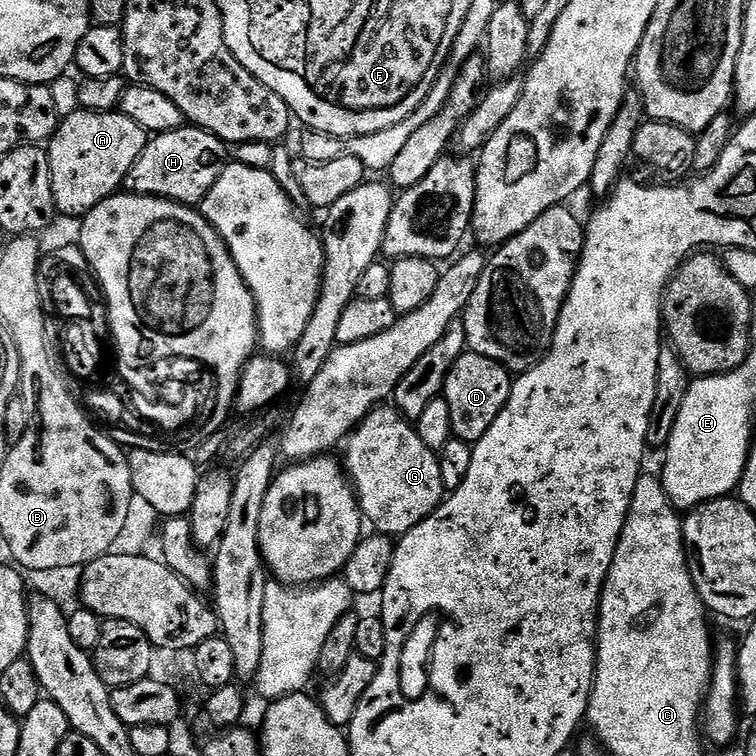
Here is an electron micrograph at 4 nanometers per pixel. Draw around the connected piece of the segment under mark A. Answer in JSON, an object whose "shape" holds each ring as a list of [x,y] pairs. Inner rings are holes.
{"shape":[[[77,110],[63,117],[52,139],[46,144],[57,213],[61,217],[83,218],[87,212],[94,210],[94,206],[98,206],[98,202],[108,196],[115,196],[134,162],[138,162],[149,139],[149,133],[138,126],[138,122],[130,122],[130,118],[118,110]]]}

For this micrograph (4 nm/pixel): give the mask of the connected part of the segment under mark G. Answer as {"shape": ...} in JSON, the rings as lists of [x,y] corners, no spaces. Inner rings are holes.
{"shape":[[[377,406],[373,408],[366,419],[360,421],[348,433],[343,448],[342,467],[351,483],[352,491],[356,493],[360,515],[367,523],[369,520],[376,527],[373,529],[379,535],[393,538],[406,535],[410,530],[414,530],[414,526],[421,524],[434,509],[439,508],[445,499],[439,455],[428,449],[426,442],[418,438],[415,427],[403,419],[395,407]]]}

